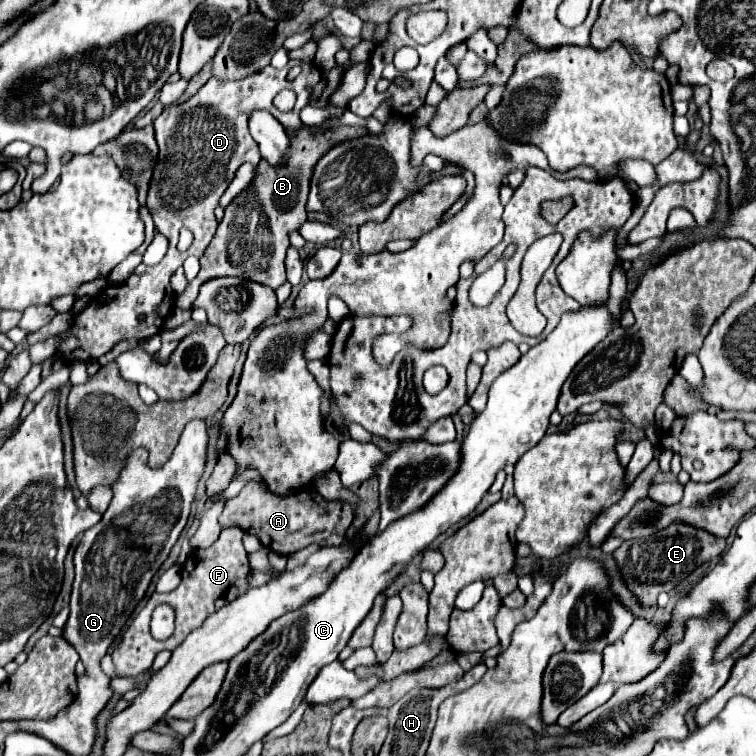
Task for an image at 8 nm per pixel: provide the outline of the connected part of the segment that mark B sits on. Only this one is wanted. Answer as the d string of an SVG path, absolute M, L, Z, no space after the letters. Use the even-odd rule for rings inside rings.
M304 126L298 132L294 130L290 138L288 158L272 166L268 160L260 160L256 168L254 180L236 196L224 210L224 218L218 224L216 236L212 238L210 246L206 248L204 256L200 258L200 272L188 284L186 292L176 298L176 306L190 310L190 304L198 296L198 288L212 278L218 276L238 276L246 280L254 280L276 290L286 282L284 258L290 246L290 232L300 230L300 226L308 220L306 202L310 192L310 180L314 174L316 162L324 156L324 152L332 150L336 144L346 140L362 138L370 134L366 126L328 126L318 130L316 126Z

